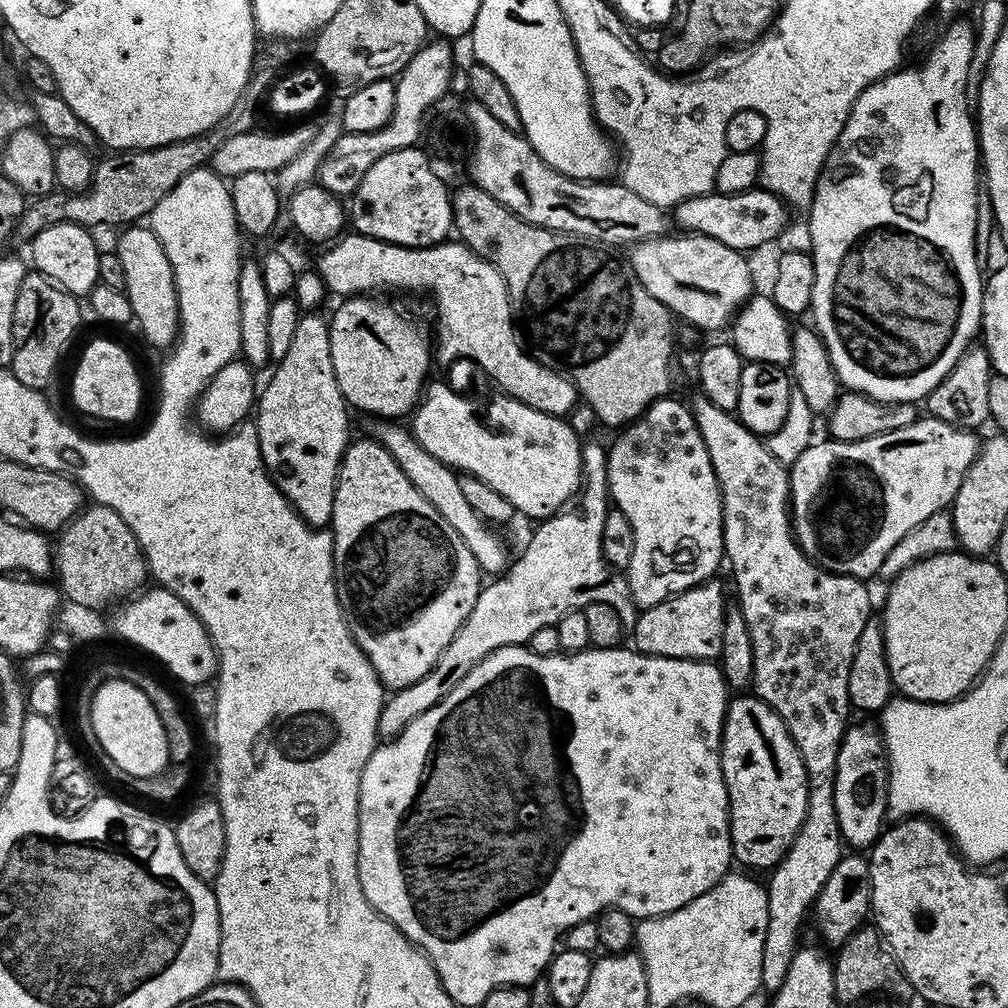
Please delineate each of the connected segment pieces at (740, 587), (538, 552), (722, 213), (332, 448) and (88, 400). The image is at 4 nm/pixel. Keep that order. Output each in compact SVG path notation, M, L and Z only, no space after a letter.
M697 394L690 400L692 417L696 420L718 478L720 497L724 507L724 554L732 563L732 576L736 579L736 596L742 614L746 618L746 630L750 630L750 642L754 646L754 674L752 688L755 695L767 702L782 718L790 738L798 746L804 769L808 775L808 805L806 818L786 854L771 869L766 894L768 900L768 926L762 951L762 985L768 992L781 986L788 974L790 962L799 945L798 934L808 910L813 907L826 878L834 874L846 845L840 838L838 814L834 810L834 778L838 766L838 750L844 730L850 723L848 703L848 679L850 662L858 646L862 630L869 624L872 612L872 596L868 584L853 576L839 576L818 568L807 554L796 545L790 519L790 475L765 441L742 423L733 413L722 410L710 402L710 398Z
M585 443L582 448L582 455L584 458L584 471L583 471L583 480L582 480L582 491L579 493L578 501L580 500L580 505L577 506L573 512L568 512L569 510L561 510L556 513L555 516L547 517L539 523L535 525L536 533L533 534L532 537L528 540L528 545L524 548L524 553L521 554L520 557L513 559L511 563L509 563L506 571L503 574L497 575L495 578L489 579L492 580L483 585L480 589L480 593L478 594L478 598L474 602L474 610L470 610L470 614L466 618L466 622L463 626L458 630L458 634L454 636L452 641L450 642L450 646L446 648L444 653L440 655L438 658L438 662L434 667L432 667L429 672L426 673L425 676L422 677L418 682L414 682L410 686L406 686L405 688L395 689L385 699L384 708L380 711L380 717L378 718L378 733L381 737L391 738L393 736L397 736L403 728L408 725L410 721L414 718L418 718L418 714L422 714L426 710L430 710L430 706L434 706L437 704L442 698L446 698L446 694L450 694L450 690L454 690L454 686L458 686L458 682L462 682L462 678L466 678L466 674L470 671L474 666L478 666L478 662L482 662L493 652L494 650L498 650L499 648L515 648L517 646L524 646L529 643L532 634L537 633L538 630L542 630L543 628L553 627L562 617L565 616L567 612L574 612L577 610L583 610L585 606L588 604L608 604L614 611L618 614L618 618L620 619L620 627L624 630L630 630L633 626L636 625L636 617L638 615L638 609L636 603L634 602L634 598L630 594L630 586L628 585L627 579L619 571L613 569L612 565L608 563L606 557L604 557L604 539L602 538L602 526L606 522L606 514L610 510L610 497L608 494L608 453L606 451L605 445L600 444L588 444Z
M765 188L744 191L740 195L722 195L711 192L686 199L672 212L673 221L690 234L714 238L736 251L750 252L770 241L779 239L781 230L787 227L788 211L785 201Z
M320 314L301 315L298 330L294 334L294 342L290 350L286 350L286 358L275 365L268 385L263 386L254 408L254 423L264 468L270 479L276 483L278 490L292 504L298 515L314 528L323 529L332 523L334 510L334 494L336 482L340 479L340 464L344 460L344 452L348 449L348 412L350 406L344 401L342 390L338 390L338 378L334 378L334 362L330 358L330 342L328 341L329 321L318 316Z
M112 340L90 341L72 376L72 400L86 415L100 420L134 419L140 412L140 376L131 358Z

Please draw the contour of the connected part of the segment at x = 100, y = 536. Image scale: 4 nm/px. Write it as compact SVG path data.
M97 503L85 507L82 514L77 515L59 533L58 539L60 539L60 544L58 540L58 547L54 552L56 578L60 580L58 586L67 601L102 612L110 604L115 605L141 591L142 585L140 583L143 582L144 576L146 580L149 575L144 549L134 538L130 526L126 526L126 522L122 522L122 518L114 510L110 510L104 504Z

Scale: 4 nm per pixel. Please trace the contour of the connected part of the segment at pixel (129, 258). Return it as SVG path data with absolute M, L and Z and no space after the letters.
M128 226L123 229L120 241L114 245L116 256L122 262L122 274L124 275L123 291L128 294L128 301L132 307L132 315L135 323L140 323L140 332L156 348L167 349L175 344L180 330L180 307L176 297L176 283L170 266L170 258L162 250L162 242L152 233L148 226Z

